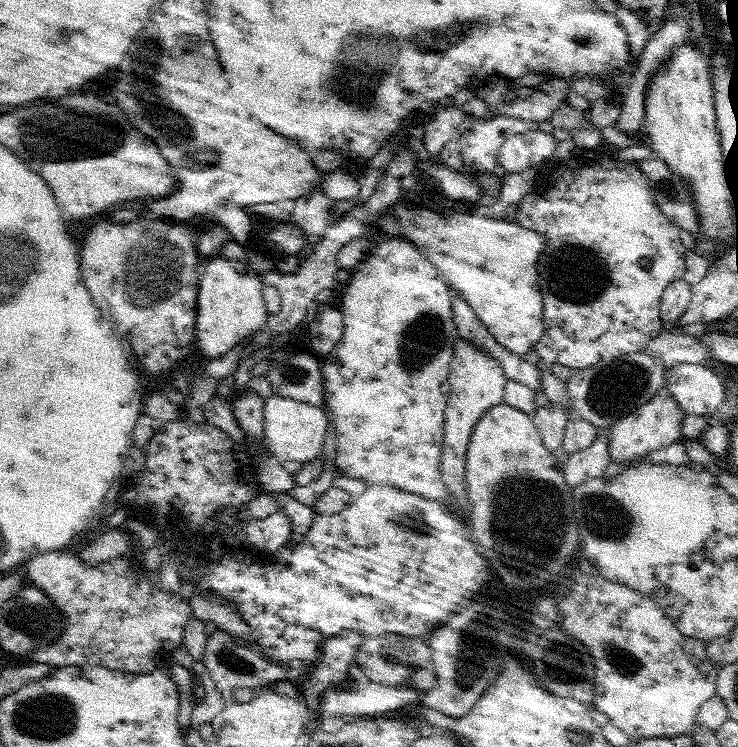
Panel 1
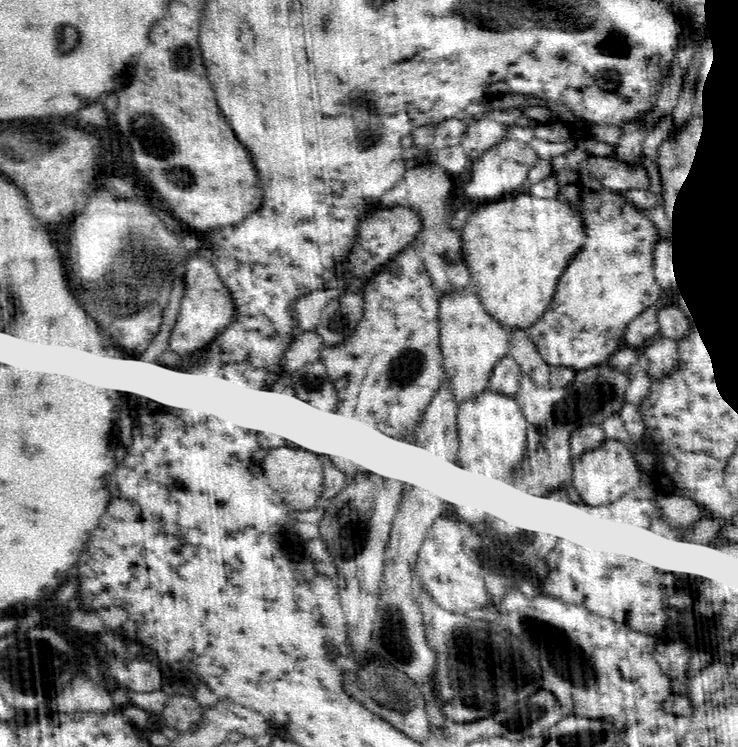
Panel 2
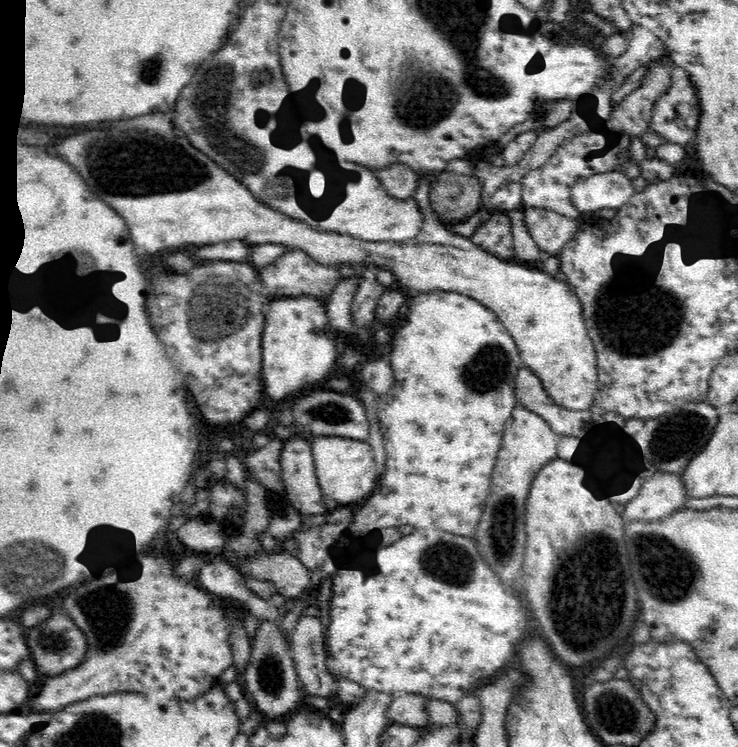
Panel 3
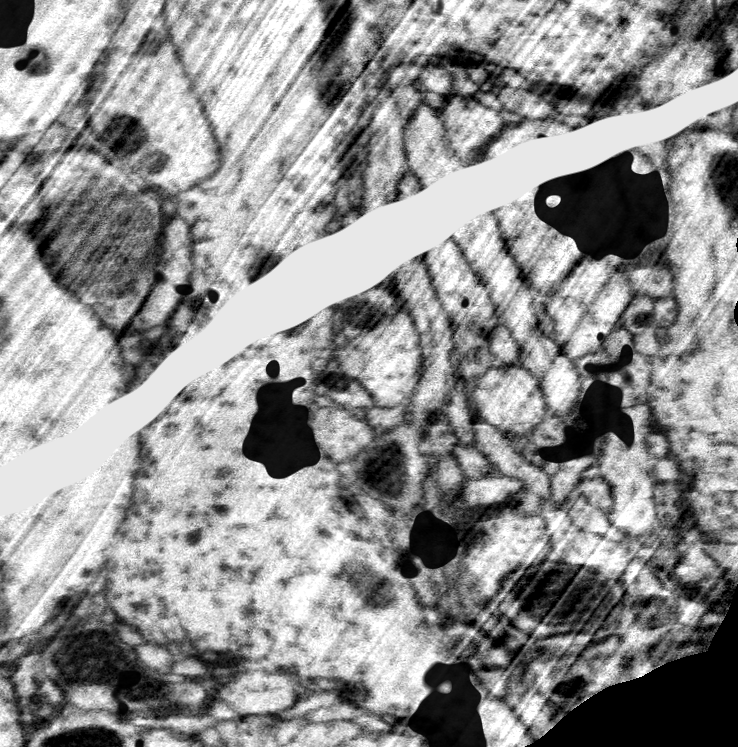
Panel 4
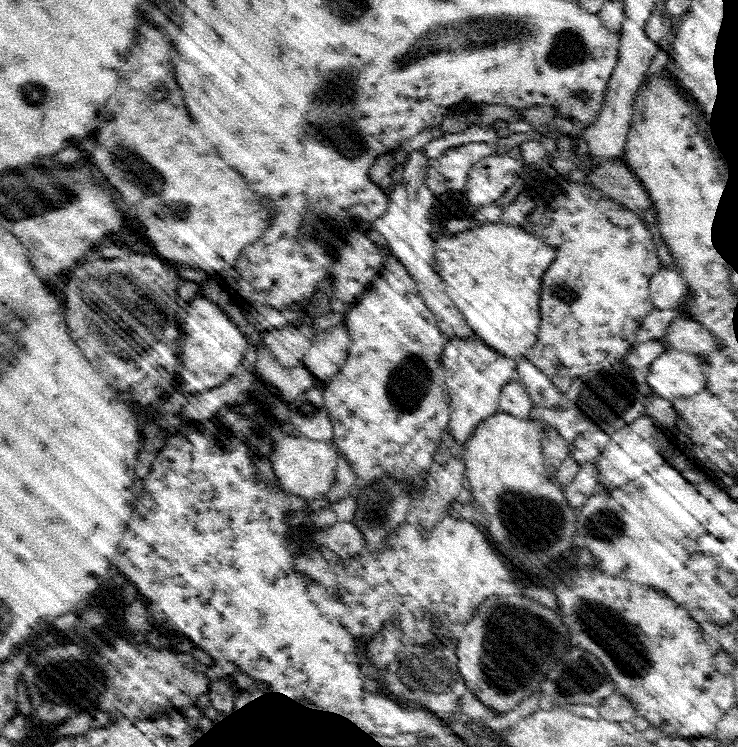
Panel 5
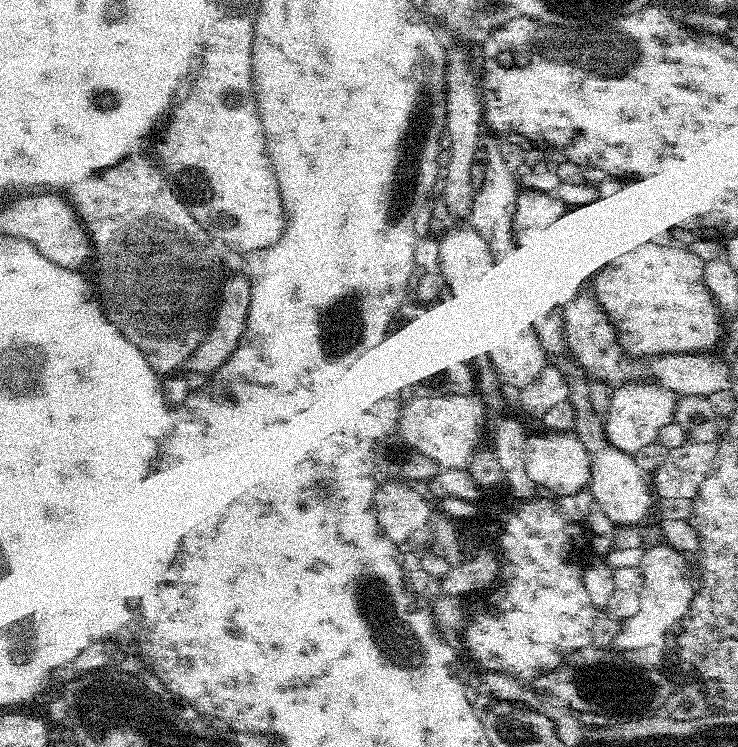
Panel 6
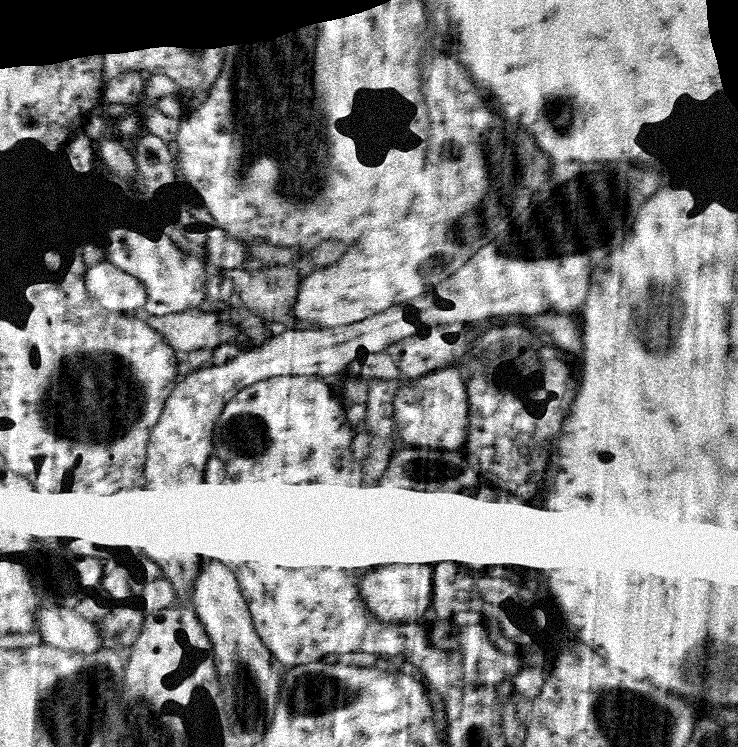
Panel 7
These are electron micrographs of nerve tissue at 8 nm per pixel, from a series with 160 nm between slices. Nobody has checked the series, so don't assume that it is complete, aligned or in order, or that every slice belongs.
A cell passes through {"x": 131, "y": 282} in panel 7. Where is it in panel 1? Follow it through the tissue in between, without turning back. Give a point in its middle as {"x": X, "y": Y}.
{"x": 532, "y": 150}

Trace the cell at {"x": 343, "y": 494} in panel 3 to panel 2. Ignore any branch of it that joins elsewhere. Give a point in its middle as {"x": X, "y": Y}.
{"x": 297, "y": 476}

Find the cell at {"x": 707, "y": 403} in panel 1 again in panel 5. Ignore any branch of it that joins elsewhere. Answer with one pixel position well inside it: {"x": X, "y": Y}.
{"x": 674, "y": 375}

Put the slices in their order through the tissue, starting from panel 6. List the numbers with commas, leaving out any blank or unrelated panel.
6, 4, 2, 5, 1, 3, 7

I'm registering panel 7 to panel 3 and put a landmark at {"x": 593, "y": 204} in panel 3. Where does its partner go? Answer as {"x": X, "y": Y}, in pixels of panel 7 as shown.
{"x": 128, "y": 307}

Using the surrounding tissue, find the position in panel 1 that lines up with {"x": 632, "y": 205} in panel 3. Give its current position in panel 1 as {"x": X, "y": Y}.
{"x": 563, "y": 155}

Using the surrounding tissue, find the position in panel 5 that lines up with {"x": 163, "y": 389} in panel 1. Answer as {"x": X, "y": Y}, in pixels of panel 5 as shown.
{"x": 158, "y": 436}

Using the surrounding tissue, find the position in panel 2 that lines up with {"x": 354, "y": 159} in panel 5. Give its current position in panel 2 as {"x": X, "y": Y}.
{"x": 369, "y": 137}

